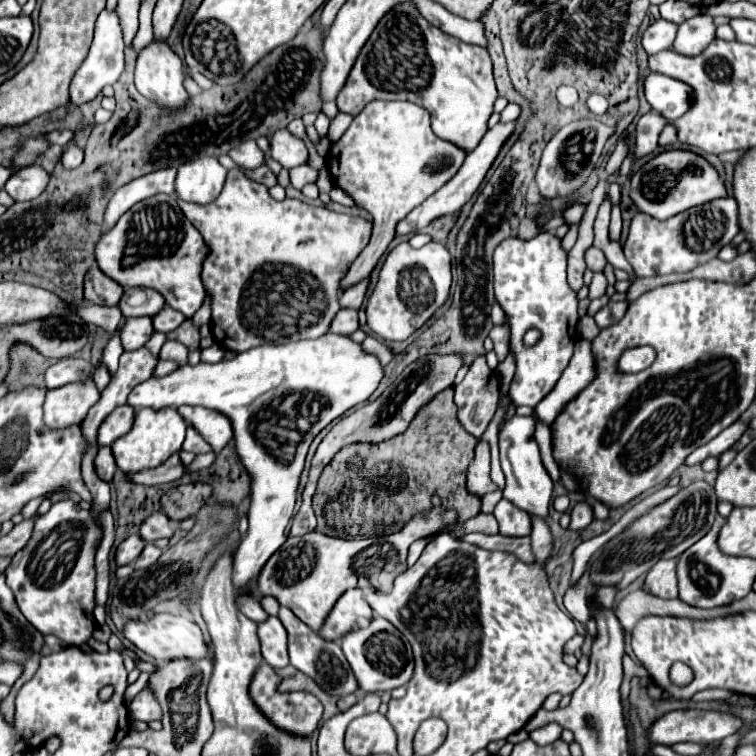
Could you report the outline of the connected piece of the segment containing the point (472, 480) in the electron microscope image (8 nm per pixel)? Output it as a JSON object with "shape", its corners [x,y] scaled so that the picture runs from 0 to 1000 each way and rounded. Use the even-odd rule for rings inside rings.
{"shape":[[[634,585],[628,606],[618,622],[618,643],[626,653],[642,656],[644,651],[655,651],[660,643],[647,630],[649,622],[649,598],[647,585]]]}

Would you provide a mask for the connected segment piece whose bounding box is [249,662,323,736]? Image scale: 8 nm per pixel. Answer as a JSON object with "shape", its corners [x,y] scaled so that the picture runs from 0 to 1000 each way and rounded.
{"shape":[[[345,878],[332,899],[332,923],[335,929],[345,937],[345,942],[369,963],[377,963],[380,968],[393,968],[398,974],[409,974],[422,952],[425,952],[425,944],[427,944],[427,931],[409,915],[388,915],[388,918],[372,918],[366,913],[366,905],[369,905],[369,897],[364,892],[364,886],[356,881],[356,878]]]}

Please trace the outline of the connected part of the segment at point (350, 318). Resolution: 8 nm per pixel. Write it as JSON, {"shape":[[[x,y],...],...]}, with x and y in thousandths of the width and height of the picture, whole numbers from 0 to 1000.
{"shape":[[[451,407],[446,413],[446,418],[440,421],[440,429],[435,431],[435,439],[451,442],[451,444],[464,444],[472,434],[475,434],[475,429],[472,429],[472,410]]]}

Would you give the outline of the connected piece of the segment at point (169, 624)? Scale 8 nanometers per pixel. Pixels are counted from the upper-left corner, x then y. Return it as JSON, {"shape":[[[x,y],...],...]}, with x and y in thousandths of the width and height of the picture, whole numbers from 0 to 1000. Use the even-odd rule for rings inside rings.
{"shape":[[[205,812],[194,823],[173,820],[165,828],[165,844],[173,847],[184,860],[202,868],[205,873],[266,873],[276,862],[276,852],[271,852],[269,836],[253,817],[229,815],[229,812]]]}

